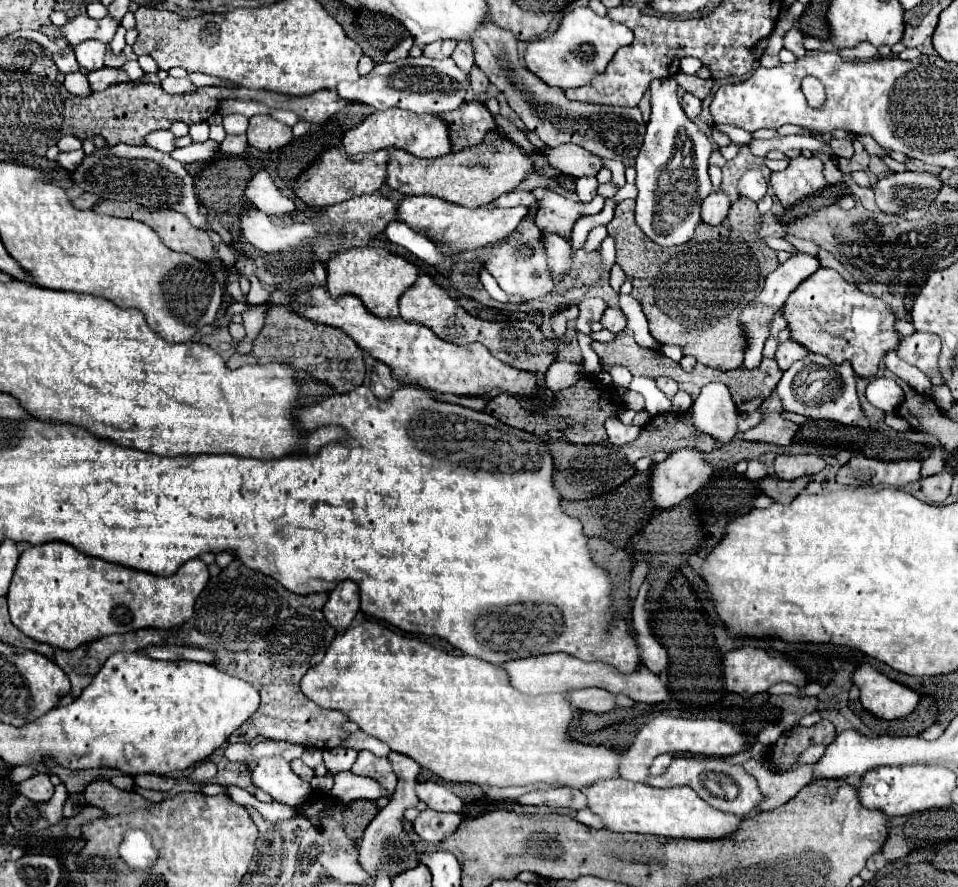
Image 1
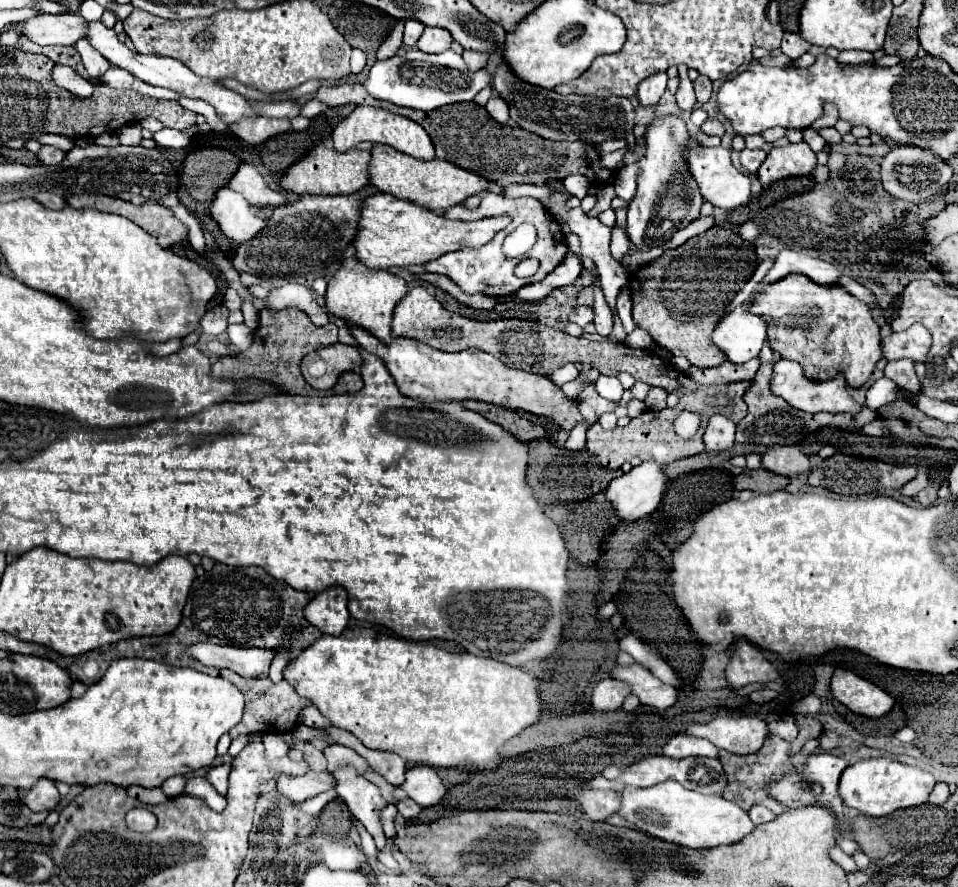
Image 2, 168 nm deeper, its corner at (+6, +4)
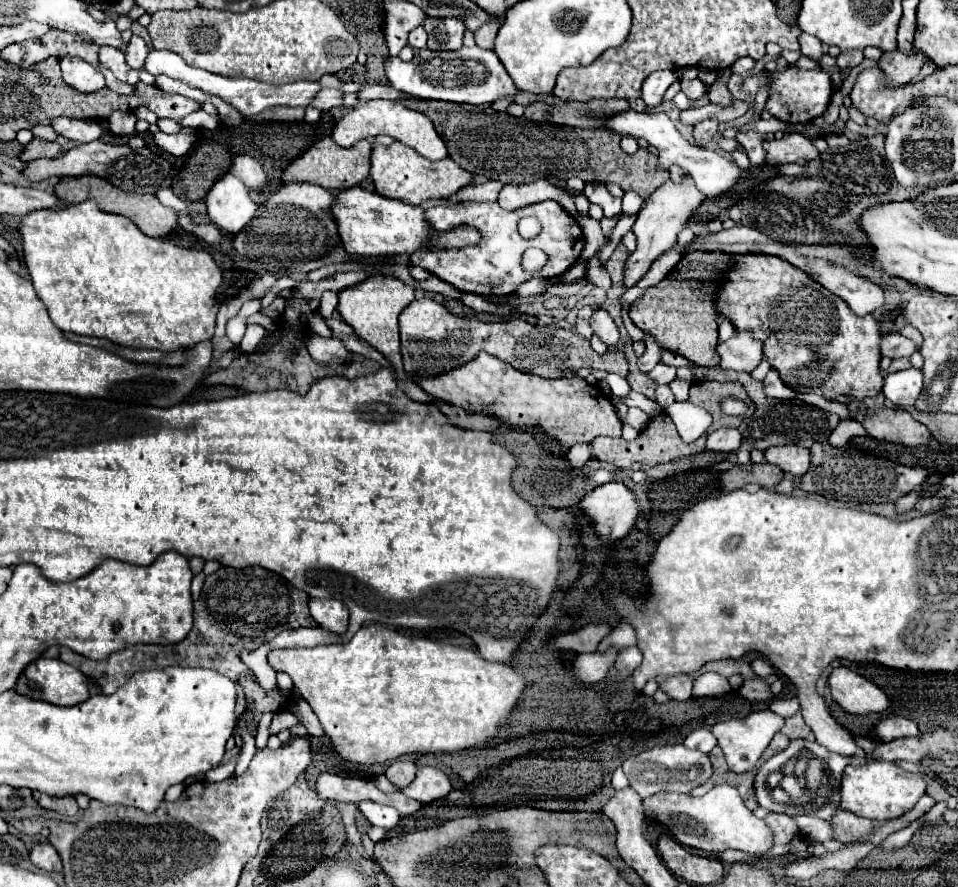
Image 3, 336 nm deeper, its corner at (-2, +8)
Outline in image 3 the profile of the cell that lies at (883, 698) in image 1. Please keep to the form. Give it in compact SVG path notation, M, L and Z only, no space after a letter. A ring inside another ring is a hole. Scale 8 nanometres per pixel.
M844 666L832 670L828 686L834 702L850 714L880 714L890 706L886 694L878 686Z

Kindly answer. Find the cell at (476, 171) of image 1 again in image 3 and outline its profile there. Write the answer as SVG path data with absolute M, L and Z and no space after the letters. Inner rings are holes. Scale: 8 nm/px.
M394 142L392 146L372 144L370 178L380 196L402 200L406 204L416 206L420 206L426 200L440 200L444 196L450 196L458 192L462 186L468 186L472 182L472 174L460 168L452 158L432 162L402 142Z

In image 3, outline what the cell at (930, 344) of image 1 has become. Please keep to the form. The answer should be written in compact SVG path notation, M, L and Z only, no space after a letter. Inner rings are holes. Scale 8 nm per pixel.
M886 334L882 338L880 350L882 350L882 356L888 356L894 360L894 358L902 358L902 356L912 356L918 348L912 340L904 338L902 334Z

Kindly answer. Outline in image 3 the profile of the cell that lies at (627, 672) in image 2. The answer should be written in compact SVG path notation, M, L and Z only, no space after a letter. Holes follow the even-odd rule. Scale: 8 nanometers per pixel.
M680 674L680 676L668 678L664 684L660 684L660 688L666 690L670 694L670 698L674 698L674 700L690 700L692 684L694 684L692 676Z

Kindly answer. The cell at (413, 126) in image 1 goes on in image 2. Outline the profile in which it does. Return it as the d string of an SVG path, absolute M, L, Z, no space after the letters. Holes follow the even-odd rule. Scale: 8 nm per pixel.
M358 106L350 116L346 116L332 132L332 140L334 140L334 150L338 152L346 152L352 150L358 142L368 140L374 144L388 144L392 148L396 148L398 152L404 152L408 156L416 156L420 160L432 160L434 158L434 144L428 136L428 132L416 124L410 118L392 114L384 108L372 108L372 106Z

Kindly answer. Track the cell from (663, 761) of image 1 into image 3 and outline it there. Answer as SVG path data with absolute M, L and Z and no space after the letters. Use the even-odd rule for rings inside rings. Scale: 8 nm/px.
M694 730L694 732L684 740L684 746L708 754L708 752L716 746L716 738L712 736L710 730Z

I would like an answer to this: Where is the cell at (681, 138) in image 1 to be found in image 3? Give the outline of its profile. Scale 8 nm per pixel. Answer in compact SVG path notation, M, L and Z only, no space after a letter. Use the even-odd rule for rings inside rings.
M686 176L682 180L682 184L674 184L672 180L664 182L654 194L650 194L646 206L640 210L638 214L638 220L632 228L632 232L636 234L638 238L638 250L634 254L628 256L626 260L626 266L624 266L624 288L632 288L636 286L636 282L648 272L650 264L660 256L664 254L666 250L670 250L674 244L676 244L676 236L678 232L688 224L692 212L704 202L704 194L700 194L700 190L696 190L694 182L690 176Z

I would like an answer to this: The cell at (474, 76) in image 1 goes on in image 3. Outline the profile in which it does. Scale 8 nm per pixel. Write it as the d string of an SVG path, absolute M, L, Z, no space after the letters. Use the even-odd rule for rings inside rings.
M494 18L490 24L488 24L488 22L482 24L482 26L474 32L474 36L476 36L476 44L478 44L480 48L488 48L488 50L492 50L492 48L494 48L494 38L496 38L498 28L500 28L500 18Z

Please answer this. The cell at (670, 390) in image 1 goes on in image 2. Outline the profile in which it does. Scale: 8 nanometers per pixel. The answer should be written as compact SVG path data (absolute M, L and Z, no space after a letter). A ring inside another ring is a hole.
M652 386L644 402L646 402L646 406L648 406L650 410L662 410L662 408L666 408L666 396L668 396L668 392L666 392L664 388Z

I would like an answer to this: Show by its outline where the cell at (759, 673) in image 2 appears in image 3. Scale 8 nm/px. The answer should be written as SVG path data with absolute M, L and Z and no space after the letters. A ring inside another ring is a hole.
M756 658L756 660L752 662L752 670L754 670L754 674L760 676L760 678L766 678L766 676L770 676L770 674L774 672L774 668L772 668L766 660L762 660L762 658Z

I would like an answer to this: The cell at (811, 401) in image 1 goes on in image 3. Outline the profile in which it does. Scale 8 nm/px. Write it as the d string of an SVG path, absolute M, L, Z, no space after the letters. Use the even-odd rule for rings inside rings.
M770 370L764 380L764 394L768 398L778 398L778 400L786 400L786 398L794 398L794 390L790 390L788 386L784 386L784 382L780 382L780 376L776 374L776 370Z

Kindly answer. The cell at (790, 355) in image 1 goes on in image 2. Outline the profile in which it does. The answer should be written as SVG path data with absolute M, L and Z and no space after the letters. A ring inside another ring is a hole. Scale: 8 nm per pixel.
M764 362L758 368L756 376L754 376L754 384L744 394L744 402L748 404L748 416L738 422L736 442L752 442L752 444L766 444L766 446L772 446L772 444L796 444L806 434L822 428L818 422L812 420L812 414L800 412L800 410L788 406L788 402L784 402L780 396L772 394L770 376L772 376L774 364L776 362Z

